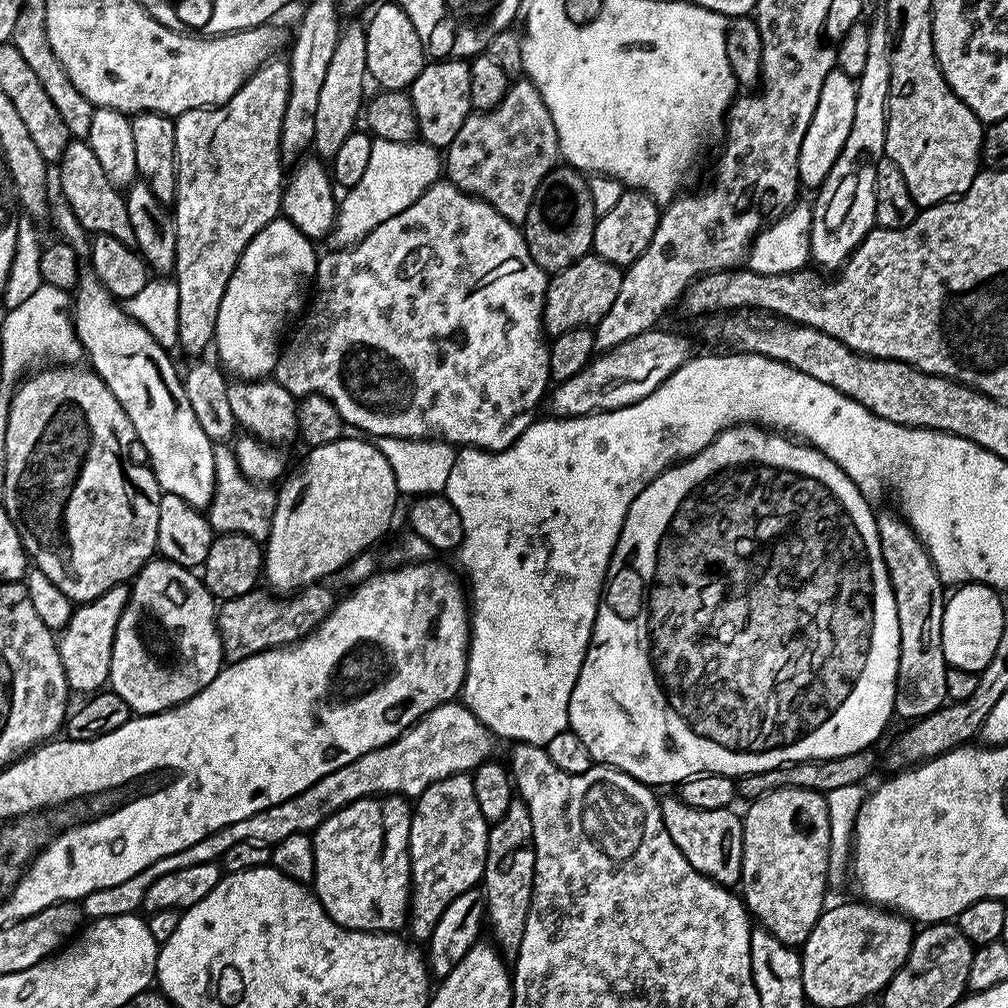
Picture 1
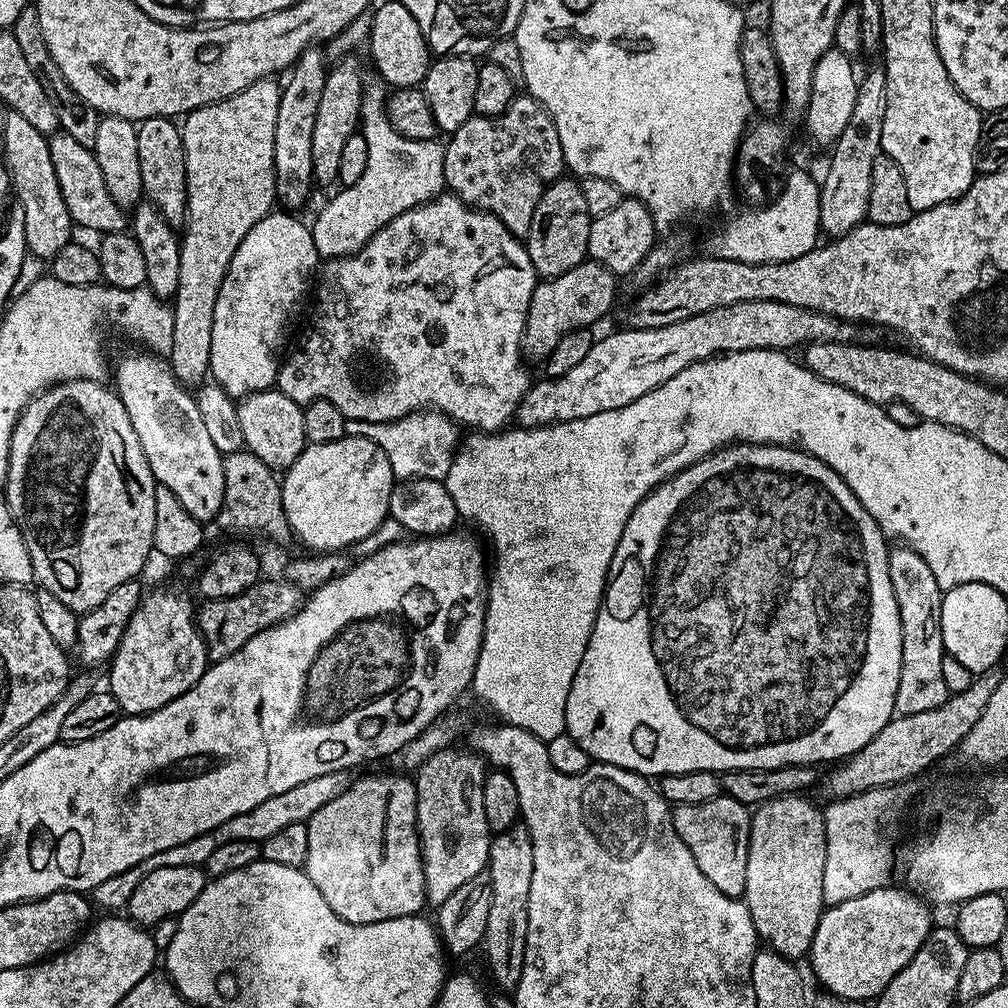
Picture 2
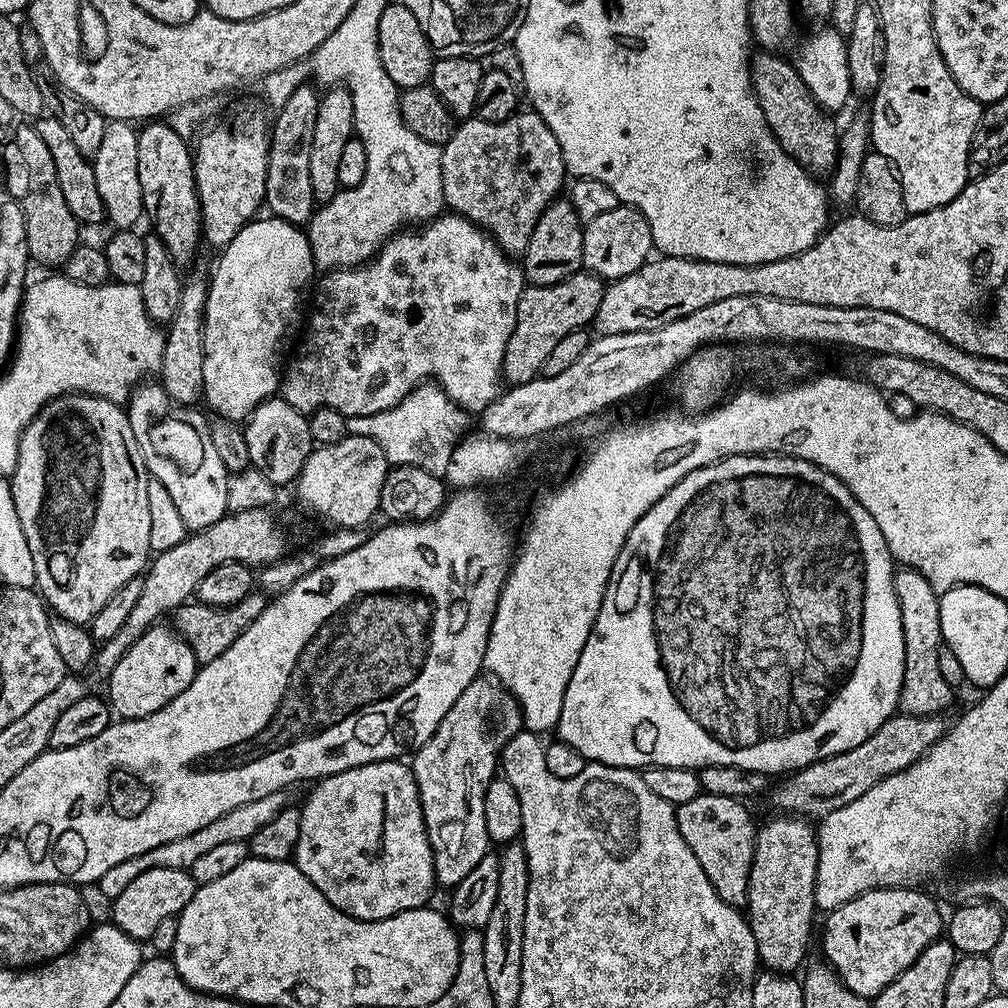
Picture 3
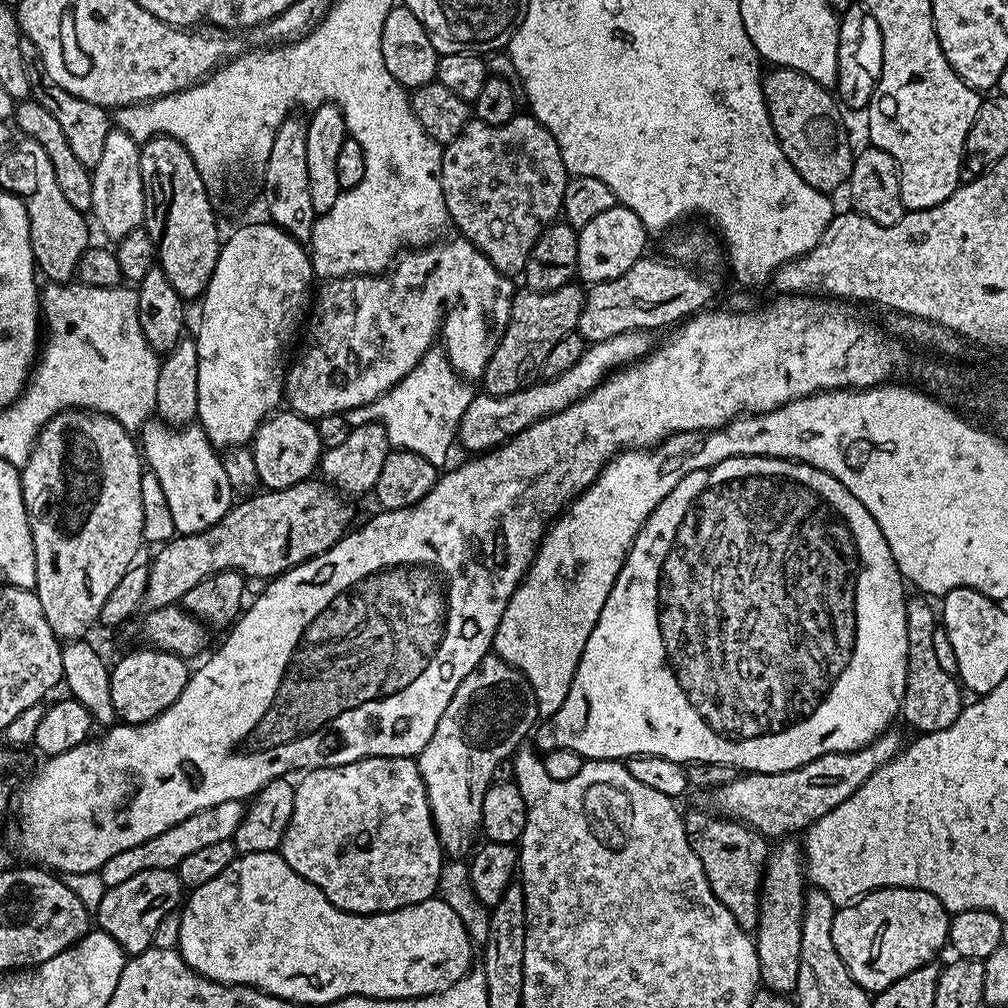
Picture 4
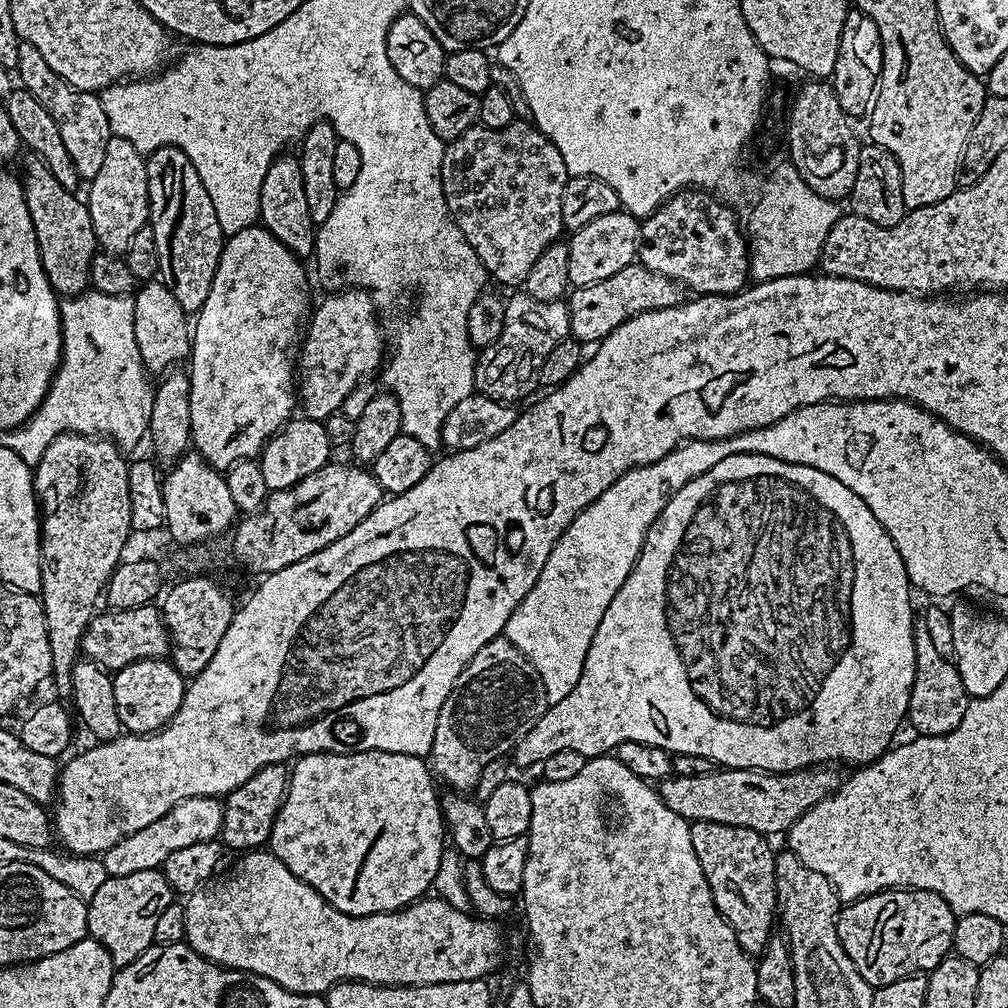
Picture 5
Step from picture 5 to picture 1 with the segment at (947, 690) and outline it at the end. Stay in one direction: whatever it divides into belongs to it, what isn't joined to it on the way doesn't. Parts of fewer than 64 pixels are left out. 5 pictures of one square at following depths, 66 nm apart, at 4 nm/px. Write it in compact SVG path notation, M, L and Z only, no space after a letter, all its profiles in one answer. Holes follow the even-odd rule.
M880 512L876 529L882 558L886 562L888 581L894 590L900 631L900 669L896 675L893 713L904 722L915 722L943 708L949 699L946 688L948 663L942 654L942 620L946 588L941 584L936 567L924 549L924 544L903 515Z

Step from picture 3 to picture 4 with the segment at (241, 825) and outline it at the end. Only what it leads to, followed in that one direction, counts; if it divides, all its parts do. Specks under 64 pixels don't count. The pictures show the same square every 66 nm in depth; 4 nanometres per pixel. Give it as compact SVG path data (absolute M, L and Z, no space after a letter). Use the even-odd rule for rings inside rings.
M231 800L201 812L195 812L193 816L186 818L186 822L178 822L178 826L158 834L158 838L150 838L150 842L142 842L130 850L122 850L122 854L114 854L114 858L110 858L110 862L106 862L100 867L98 879L101 880L101 885L104 888L113 888L118 886L118 882L126 882L126 878L134 878L134 874L138 874L142 870L179 869L182 858L187 858L197 850L202 850L202 846L211 846L213 842L232 840L242 822L245 811L245 805L241 801Z

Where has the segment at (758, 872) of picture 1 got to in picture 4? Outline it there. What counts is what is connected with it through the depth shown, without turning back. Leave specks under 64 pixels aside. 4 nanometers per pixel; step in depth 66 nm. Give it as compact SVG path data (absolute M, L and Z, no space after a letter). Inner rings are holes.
M784 838L779 841L777 848L771 849L768 863L764 865L764 880L760 884L760 913L758 914L758 924L754 929L754 939L756 941L756 953L758 954L758 962L760 963L760 982L767 991L778 992L781 994L795 993L796 983L798 982L798 962L802 954L802 930L806 927L806 920L804 920L804 882L806 884L806 860L802 855L801 845L795 844L795 839Z

